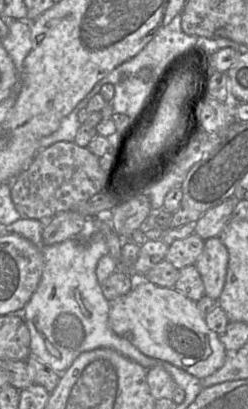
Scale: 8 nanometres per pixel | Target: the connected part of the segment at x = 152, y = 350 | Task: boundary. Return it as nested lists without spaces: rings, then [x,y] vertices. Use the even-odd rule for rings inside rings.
[[[150,282],[138,284],[126,295],[110,302],[109,323],[118,336],[128,340],[145,356],[168,362],[200,380],[221,368],[226,359],[225,347],[218,334],[207,327],[197,302],[185,297],[175,288],[164,288]]]

